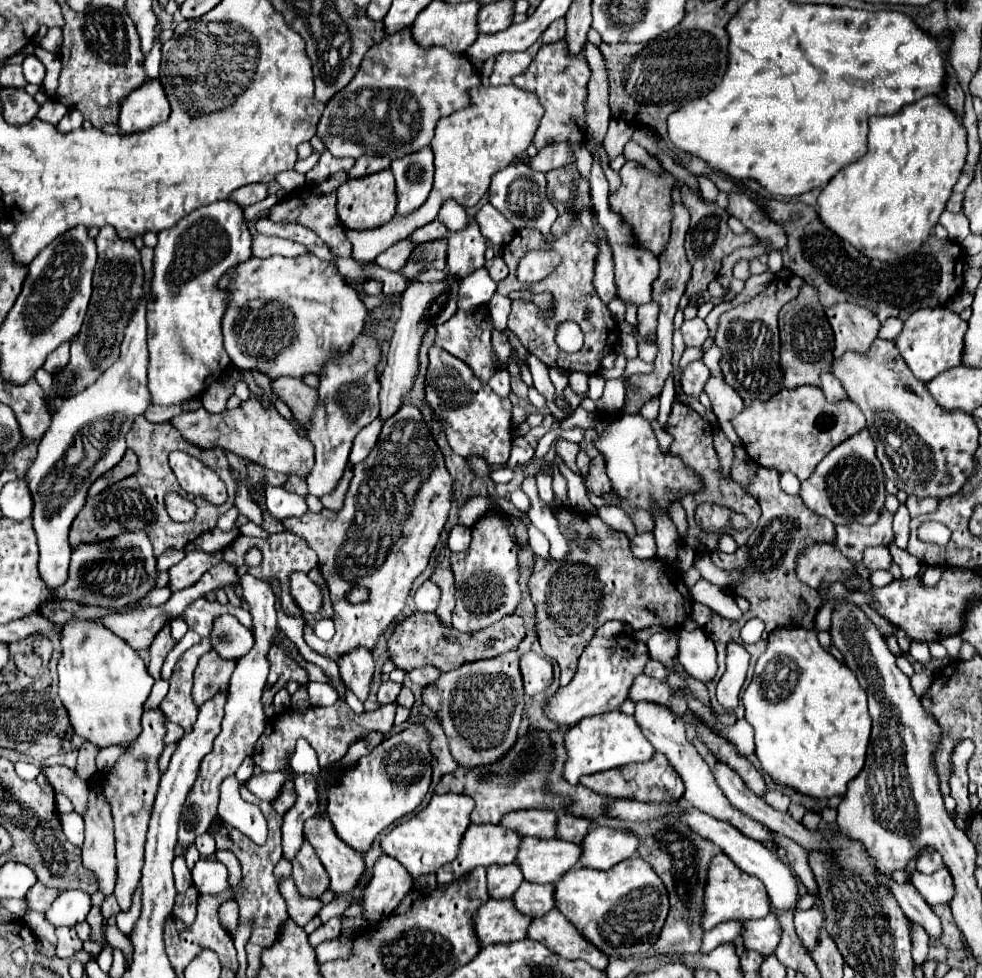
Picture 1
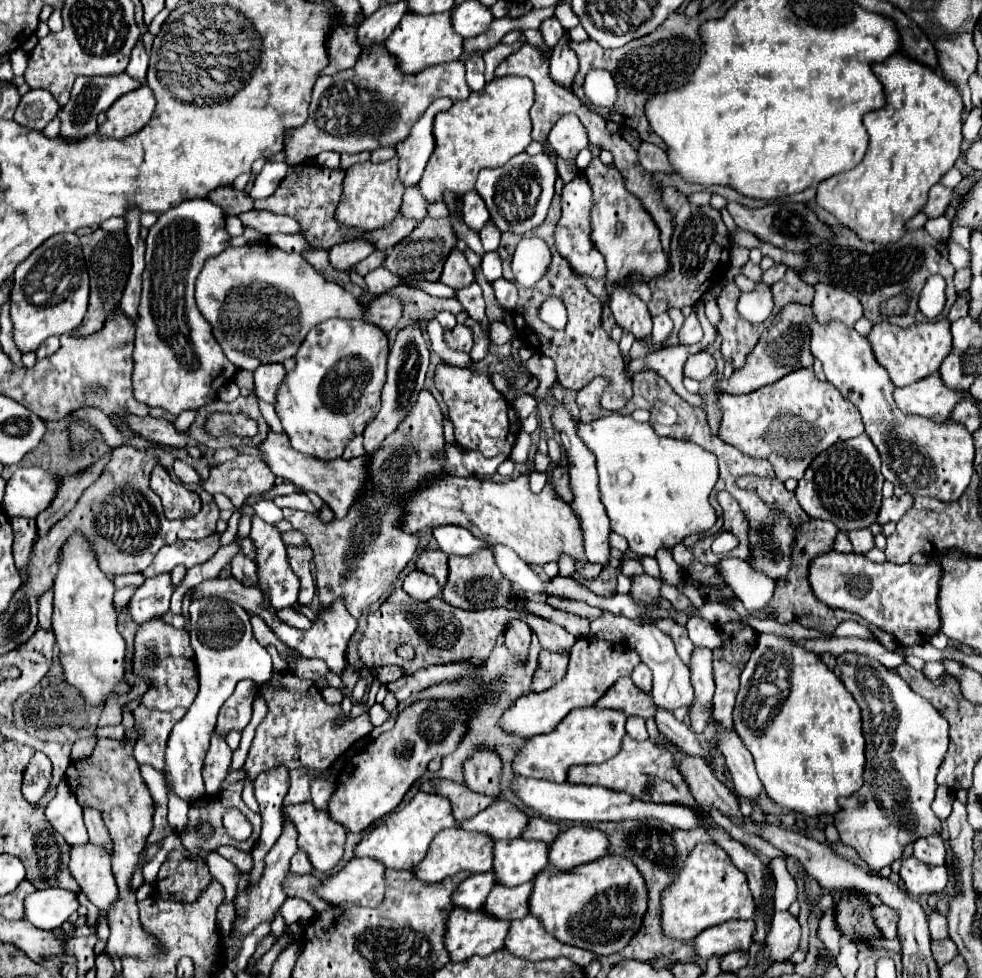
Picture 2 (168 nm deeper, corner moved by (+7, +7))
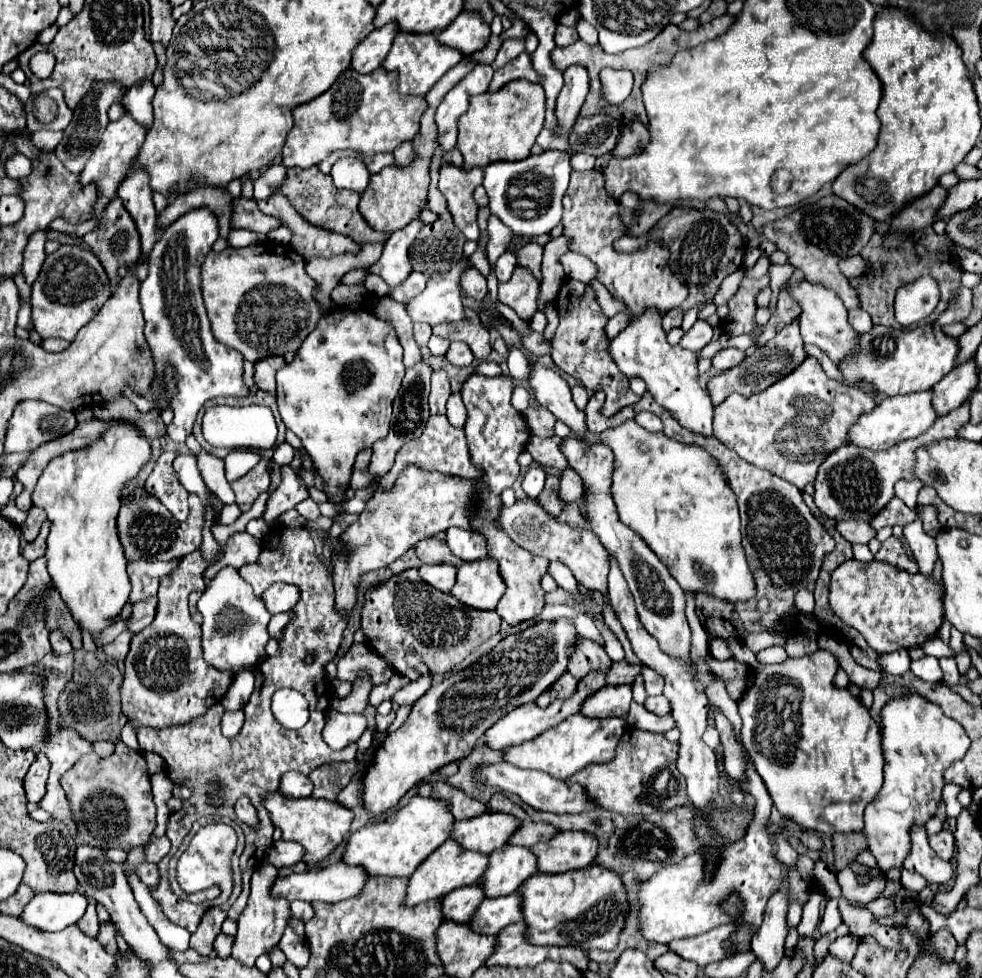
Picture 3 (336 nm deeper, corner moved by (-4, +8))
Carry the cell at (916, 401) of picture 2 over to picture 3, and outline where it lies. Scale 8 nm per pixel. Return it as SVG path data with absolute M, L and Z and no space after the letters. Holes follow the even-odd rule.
M917 391L911 395L893 395L883 399L869 415L861 415L861 419L851 429L847 443L867 449L887 449L893 443L923 435L935 423L935 419L939 419L935 407L931 407L931 395L933 391Z

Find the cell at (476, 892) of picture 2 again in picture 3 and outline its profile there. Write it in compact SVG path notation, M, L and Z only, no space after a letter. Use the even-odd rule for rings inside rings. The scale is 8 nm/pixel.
M479 883L471 887L459 887L459 891L451 891L443 897L443 915L445 919L467 923L475 913L475 907L483 901L483 893L479 891Z

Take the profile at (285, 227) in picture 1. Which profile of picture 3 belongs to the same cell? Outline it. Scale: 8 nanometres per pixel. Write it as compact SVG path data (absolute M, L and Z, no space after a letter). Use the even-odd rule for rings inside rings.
M235 199L235 209L233 209L233 219L231 219L231 225L233 227L241 227L241 229L251 229L251 231L257 231L257 233L269 233L273 231L275 227L283 225L281 219L277 217L271 217L271 215L265 215L257 209L255 201L253 199Z

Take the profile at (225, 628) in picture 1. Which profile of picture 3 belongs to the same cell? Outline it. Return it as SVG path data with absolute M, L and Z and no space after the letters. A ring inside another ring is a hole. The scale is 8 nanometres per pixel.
M223 567L203 591L197 603L203 615L203 659L217 671L227 671L239 675L241 671L257 669L259 663L267 657L265 645L269 641L267 625L271 613L267 611L263 599L253 595L253 589L239 577L239 571L233 567Z

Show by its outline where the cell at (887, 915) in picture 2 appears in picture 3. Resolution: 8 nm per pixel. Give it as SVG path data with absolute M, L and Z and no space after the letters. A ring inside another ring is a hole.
M879 897L875 901L871 901L867 905L867 909L875 915L875 917L893 917L895 915L895 905L891 899L885 899L885 897Z

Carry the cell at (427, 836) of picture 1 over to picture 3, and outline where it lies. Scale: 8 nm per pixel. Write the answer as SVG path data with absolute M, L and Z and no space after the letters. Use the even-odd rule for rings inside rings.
M415 795L405 807L389 813L383 821L369 823L367 827L355 831L349 837L343 861L363 867L371 877L409 877L415 867L419 867L419 863L427 859L427 855L431 855L443 841L447 841L453 823L455 819L451 819L447 801L423 799L421 795Z

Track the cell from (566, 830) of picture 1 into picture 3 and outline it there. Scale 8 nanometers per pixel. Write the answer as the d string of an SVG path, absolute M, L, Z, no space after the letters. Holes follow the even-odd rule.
M523 821L519 825L519 829L515 831L515 835L509 839L509 843L513 845L525 845L525 847L533 847L535 843L541 841L549 841L557 835L559 831L551 825L551 823L535 823L535 821Z

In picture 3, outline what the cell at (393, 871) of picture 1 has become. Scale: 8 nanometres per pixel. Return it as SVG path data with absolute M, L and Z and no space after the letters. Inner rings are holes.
M337 863L337 865L323 867L323 869L309 869L305 873L277 877L277 881L273 885L273 895L285 897L287 901L301 899L301 901L309 901L309 903L313 903L313 901L337 903L337 901L353 899L355 895L359 895L359 891L363 891L365 883L367 883L367 875L363 875L363 867L351 867L347 863Z

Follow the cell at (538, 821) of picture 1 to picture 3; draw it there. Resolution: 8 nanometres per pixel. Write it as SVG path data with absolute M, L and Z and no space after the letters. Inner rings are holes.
M485 811L473 819L455 821L455 829L451 839L461 843L471 851L491 853L507 843L511 835L517 831L519 819L507 813L493 813Z

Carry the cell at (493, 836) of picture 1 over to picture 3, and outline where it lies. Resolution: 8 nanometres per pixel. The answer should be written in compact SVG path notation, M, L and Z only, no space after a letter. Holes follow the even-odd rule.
M447 839L439 847L439 851L433 851L411 875L405 905L417 905L417 903L447 895L457 887L473 885L479 881L479 875L483 875L483 867L487 867L487 855L479 855L479 851L467 851L465 847L459 847L455 839Z

